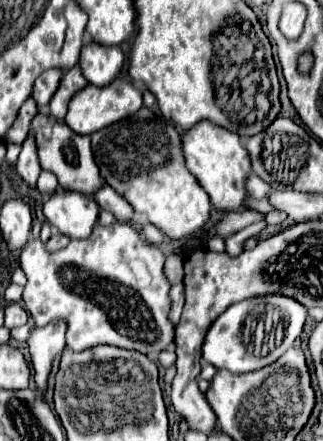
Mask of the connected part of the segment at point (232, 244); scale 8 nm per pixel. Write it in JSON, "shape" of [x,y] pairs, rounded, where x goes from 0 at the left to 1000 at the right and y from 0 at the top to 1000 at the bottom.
{"shape":[[[802,501],[802,506],[783,506],[783,510],[771,510],[771,515],[759,515],[752,524],[740,524],[740,528],[728,528],[728,533],[715,533],[715,537],[703,537],[697,542],[697,556],[703,556],[703,574],[715,578],[715,583],[728,583],[728,578],[740,578],[752,565],[746,565],[746,556],[752,556],[752,546],[759,542],[771,542],[771,537],[783,537],[783,533],[796,533],[814,515],[820,515],[827,506],[820,501]]]}

